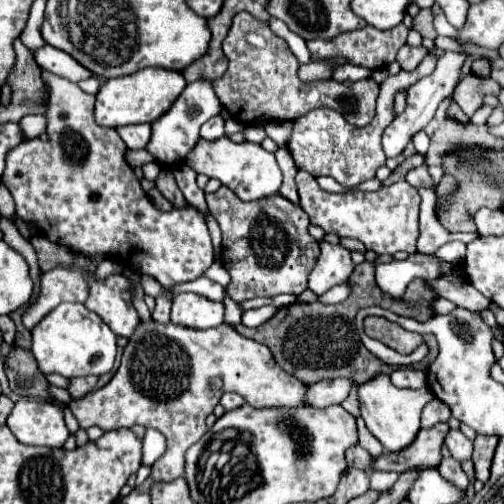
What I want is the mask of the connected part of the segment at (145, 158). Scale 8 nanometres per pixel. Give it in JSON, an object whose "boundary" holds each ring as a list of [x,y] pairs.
{"boundary":[[[146,149],[142,151],[128,151],[126,153],[126,161],[130,167],[142,167],[144,163],[156,163],[154,157],[150,157],[150,153]]]}

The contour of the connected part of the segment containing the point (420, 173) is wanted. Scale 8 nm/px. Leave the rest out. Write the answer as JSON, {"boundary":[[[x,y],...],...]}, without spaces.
{"boundary":[[[420,165],[420,167],[416,167],[416,169],[412,169],[412,171],[408,171],[408,175],[406,175],[406,181],[412,185],[412,187],[432,187],[432,179],[430,179],[430,175],[428,175],[428,167],[426,165]]]}

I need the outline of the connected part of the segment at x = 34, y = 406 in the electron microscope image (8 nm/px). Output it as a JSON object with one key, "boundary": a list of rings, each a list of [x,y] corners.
{"boundary":[[[20,399],[8,415],[6,425],[24,445],[62,447],[70,435],[62,409],[38,399]]]}

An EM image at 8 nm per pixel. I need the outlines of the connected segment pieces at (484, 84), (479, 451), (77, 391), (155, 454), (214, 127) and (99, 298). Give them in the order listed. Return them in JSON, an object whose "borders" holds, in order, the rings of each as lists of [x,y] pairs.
{"borders":[[[[468,75],[462,79],[454,91],[454,101],[460,105],[460,109],[472,117],[478,107],[482,107],[486,95],[498,95],[500,85],[494,79],[482,79],[476,75]]],[[[478,435],[474,439],[474,455],[472,455],[472,461],[474,461],[476,479],[482,481],[482,483],[486,483],[488,477],[490,477],[490,463],[492,463],[496,445],[498,445],[498,437]]],[[[74,377],[74,379],[70,379],[68,393],[72,395],[72,399],[82,399],[94,389],[96,381],[98,381],[98,377]]],[[[148,429],[144,435],[144,453],[142,453],[142,463],[144,465],[152,465],[154,461],[158,461],[158,457],[162,457],[162,453],[166,451],[166,437],[162,437],[162,433],[158,433],[156,429]]],[[[220,114],[212,117],[209,121],[206,121],[206,123],[202,125],[200,135],[202,135],[204,139],[218,139],[225,135],[224,123],[225,120]]],[[[90,275],[88,281],[90,297],[84,305],[98,313],[116,335],[130,337],[140,323],[132,299],[132,279],[126,279],[126,275],[110,275],[106,281],[96,281]]]]}

